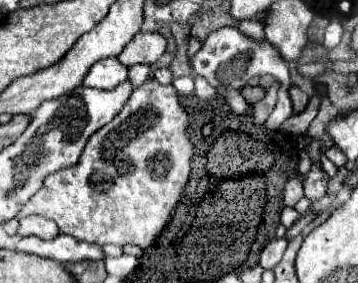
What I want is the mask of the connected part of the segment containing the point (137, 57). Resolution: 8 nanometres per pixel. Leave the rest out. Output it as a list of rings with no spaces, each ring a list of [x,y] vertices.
[[[137,33],[137,37],[133,37],[125,49],[117,55],[119,63],[123,63],[125,67],[133,67],[137,63],[143,65],[153,65],[167,49],[167,39],[159,33]]]

